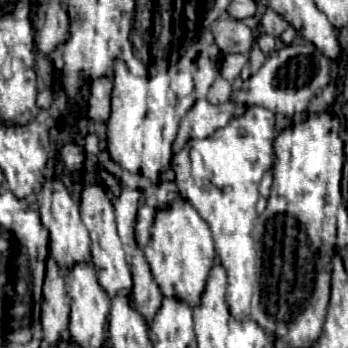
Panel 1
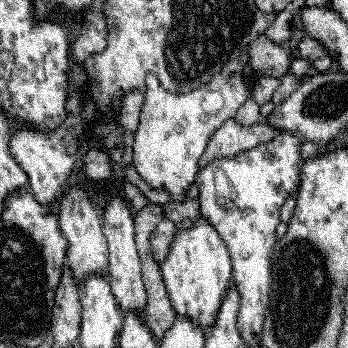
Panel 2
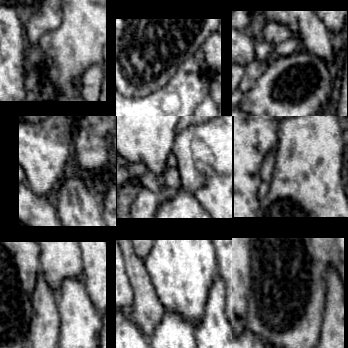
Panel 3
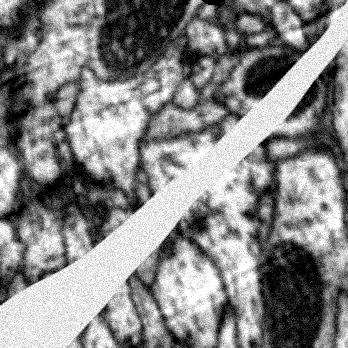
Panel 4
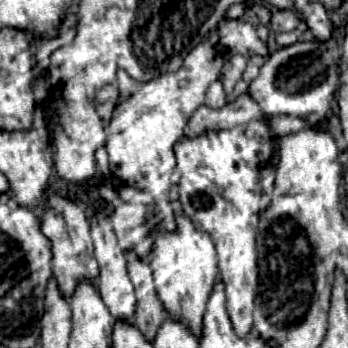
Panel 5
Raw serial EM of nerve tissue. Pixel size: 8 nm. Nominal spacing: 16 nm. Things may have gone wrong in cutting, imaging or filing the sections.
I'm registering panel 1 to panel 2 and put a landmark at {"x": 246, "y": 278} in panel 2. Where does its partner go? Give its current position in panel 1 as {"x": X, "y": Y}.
{"x": 230, "y": 256}

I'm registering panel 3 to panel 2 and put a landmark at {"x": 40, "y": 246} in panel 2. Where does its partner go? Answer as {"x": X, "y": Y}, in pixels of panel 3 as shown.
{"x": 12, "y": 251}

